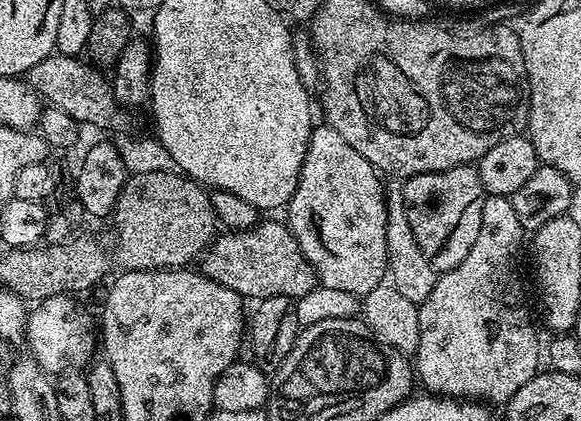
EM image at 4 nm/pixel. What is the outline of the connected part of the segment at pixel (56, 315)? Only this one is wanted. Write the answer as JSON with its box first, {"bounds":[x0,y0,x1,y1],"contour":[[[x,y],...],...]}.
{"bounds":[27,295,99,375],"contour":[[[73,295],[48,297],[28,314],[27,344],[33,348],[30,349],[31,355],[50,375],[80,370],[94,360],[93,348],[99,345],[95,317],[77,301],[80,300]]]}

